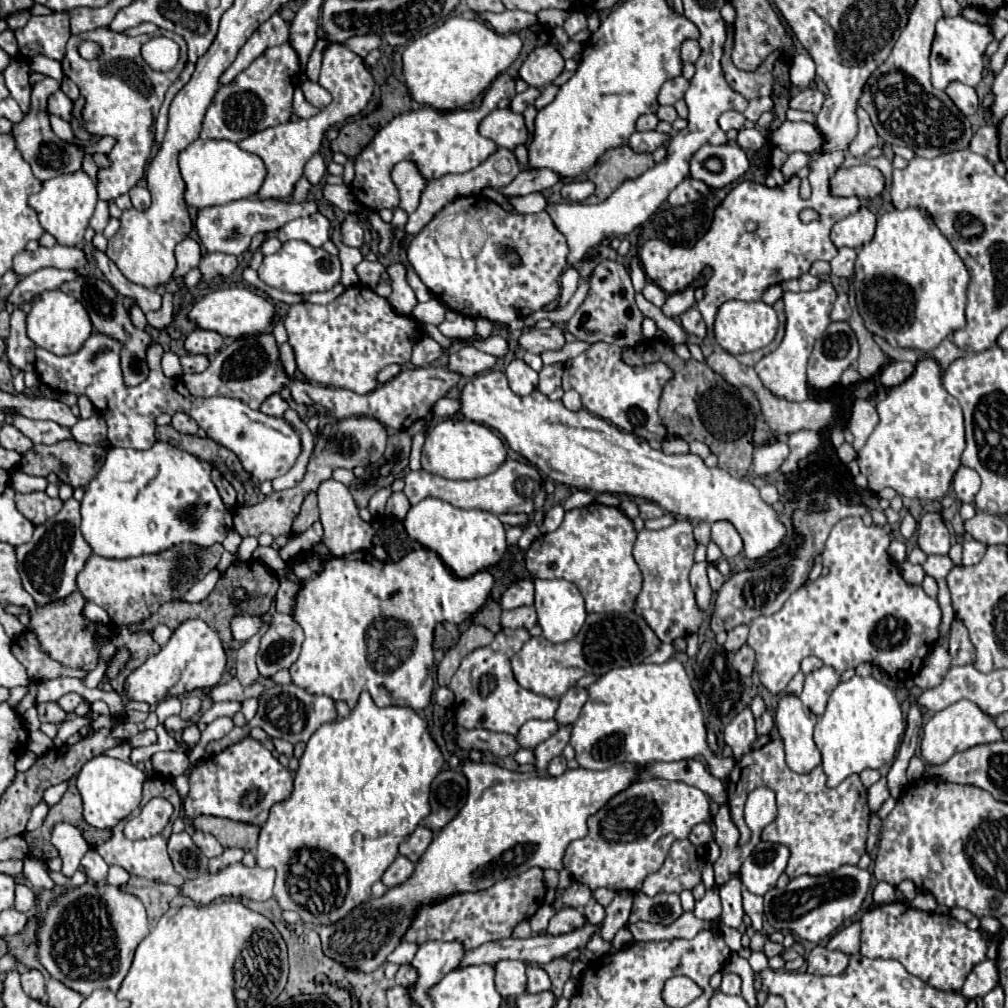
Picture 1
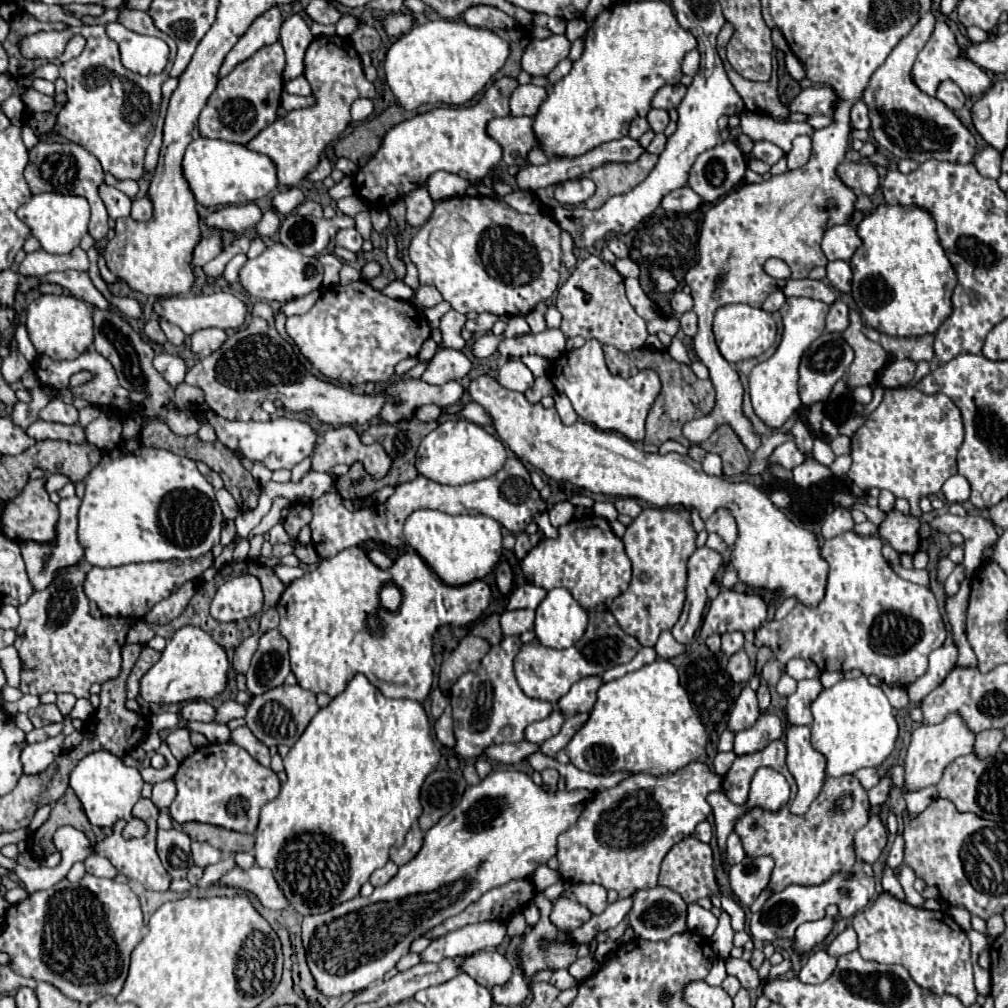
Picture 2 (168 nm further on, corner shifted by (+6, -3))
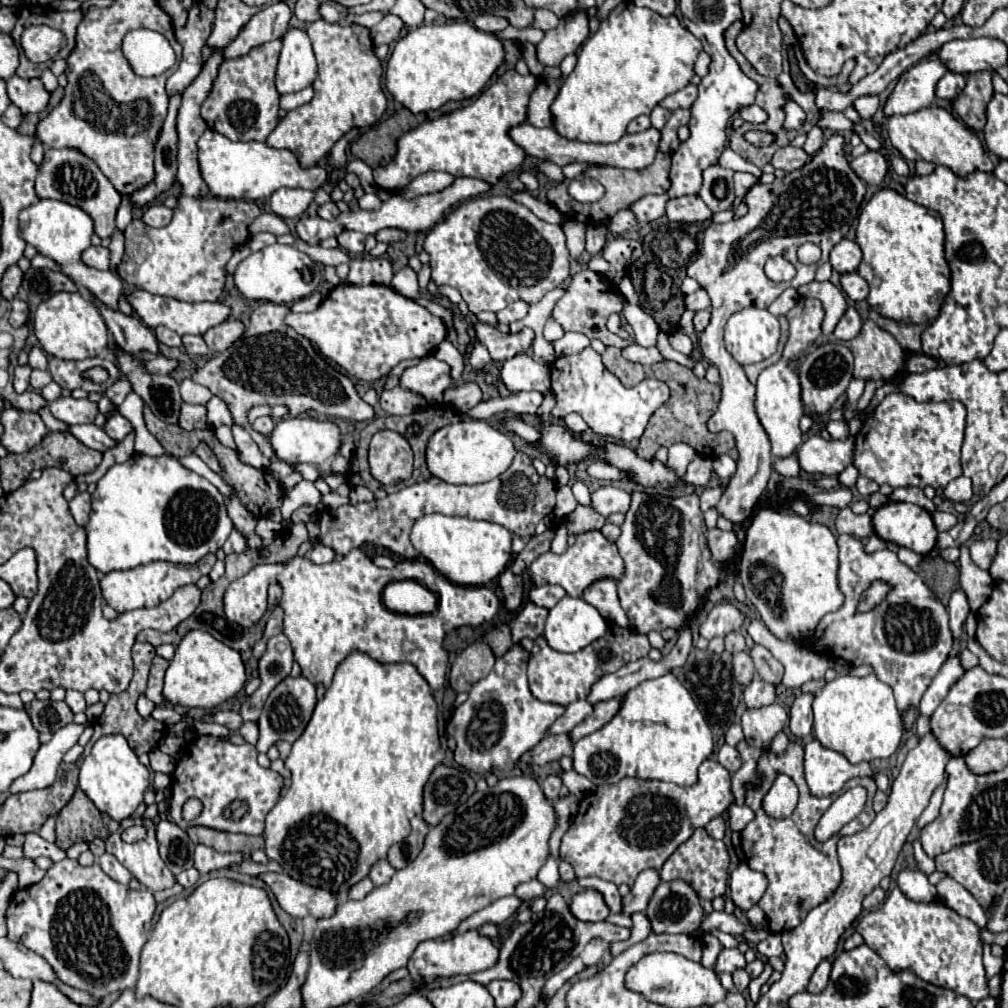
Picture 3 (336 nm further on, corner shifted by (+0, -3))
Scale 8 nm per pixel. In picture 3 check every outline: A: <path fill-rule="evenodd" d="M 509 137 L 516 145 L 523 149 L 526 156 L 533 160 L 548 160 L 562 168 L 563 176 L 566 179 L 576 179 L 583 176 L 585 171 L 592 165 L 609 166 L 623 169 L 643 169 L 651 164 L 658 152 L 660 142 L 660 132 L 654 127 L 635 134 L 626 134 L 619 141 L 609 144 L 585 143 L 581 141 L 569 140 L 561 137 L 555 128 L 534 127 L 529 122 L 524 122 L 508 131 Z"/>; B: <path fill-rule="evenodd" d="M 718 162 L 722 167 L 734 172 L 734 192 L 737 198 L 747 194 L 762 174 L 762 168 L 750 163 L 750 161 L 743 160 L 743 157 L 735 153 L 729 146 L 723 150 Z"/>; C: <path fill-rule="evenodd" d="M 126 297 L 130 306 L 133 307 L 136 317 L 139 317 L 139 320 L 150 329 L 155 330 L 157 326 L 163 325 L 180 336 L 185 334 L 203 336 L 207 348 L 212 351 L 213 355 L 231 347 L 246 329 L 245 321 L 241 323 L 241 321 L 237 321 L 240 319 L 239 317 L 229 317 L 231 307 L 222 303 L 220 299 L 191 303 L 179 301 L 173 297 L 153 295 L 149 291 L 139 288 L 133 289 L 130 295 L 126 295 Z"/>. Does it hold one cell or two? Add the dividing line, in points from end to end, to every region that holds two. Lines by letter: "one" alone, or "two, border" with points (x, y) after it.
A: two, border (592, 164), (585, 161), (569, 162), (562, 168)
B: two, border (734, 172), (749, 172), (758, 177)
C: two, border (230, 318), (211, 326), (201, 335)

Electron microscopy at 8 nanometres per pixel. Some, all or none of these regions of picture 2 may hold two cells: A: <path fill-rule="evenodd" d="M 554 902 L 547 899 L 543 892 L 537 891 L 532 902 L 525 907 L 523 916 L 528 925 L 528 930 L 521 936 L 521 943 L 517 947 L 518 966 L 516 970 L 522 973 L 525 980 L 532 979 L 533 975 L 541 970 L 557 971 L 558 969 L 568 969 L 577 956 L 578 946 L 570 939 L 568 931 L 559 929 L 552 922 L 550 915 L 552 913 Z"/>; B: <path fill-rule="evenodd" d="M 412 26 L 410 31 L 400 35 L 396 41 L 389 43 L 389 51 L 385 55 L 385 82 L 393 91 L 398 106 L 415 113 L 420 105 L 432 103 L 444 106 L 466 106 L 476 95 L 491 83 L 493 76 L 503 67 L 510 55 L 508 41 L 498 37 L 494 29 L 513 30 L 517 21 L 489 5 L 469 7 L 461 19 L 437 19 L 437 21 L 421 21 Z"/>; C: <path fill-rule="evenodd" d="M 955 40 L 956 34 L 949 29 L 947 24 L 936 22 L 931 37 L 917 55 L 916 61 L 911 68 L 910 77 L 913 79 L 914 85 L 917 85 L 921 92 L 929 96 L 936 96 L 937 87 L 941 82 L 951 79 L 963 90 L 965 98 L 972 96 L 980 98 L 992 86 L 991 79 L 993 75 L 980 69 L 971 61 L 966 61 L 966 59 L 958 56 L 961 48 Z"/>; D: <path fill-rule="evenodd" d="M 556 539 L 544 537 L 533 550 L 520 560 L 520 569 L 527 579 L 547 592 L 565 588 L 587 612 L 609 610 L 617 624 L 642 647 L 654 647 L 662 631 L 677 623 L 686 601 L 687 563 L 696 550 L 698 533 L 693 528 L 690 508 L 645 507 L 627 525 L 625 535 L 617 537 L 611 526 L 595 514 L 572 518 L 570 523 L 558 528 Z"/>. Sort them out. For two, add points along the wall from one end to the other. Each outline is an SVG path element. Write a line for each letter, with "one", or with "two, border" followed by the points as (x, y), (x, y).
A: two, border (533, 900), (539, 909), (539, 917), (534, 924), (528, 927)
B: two, border (461, 19), (466, 24), (492, 30)
C: one
D: two, border (621, 538), (624, 552), (631, 563), (631, 575), (628, 585), (610, 603), (609, 609)

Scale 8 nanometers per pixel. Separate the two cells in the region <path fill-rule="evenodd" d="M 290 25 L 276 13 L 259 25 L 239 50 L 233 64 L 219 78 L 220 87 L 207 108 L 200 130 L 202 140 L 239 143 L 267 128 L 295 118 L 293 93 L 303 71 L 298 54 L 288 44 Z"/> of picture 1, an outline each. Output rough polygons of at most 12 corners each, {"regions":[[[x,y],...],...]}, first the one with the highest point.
{"regions":[[[276,13],[259,25],[219,78],[227,85],[267,48],[288,43],[290,25]],[[267,48],[207,108],[202,140],[239,143],[295,118],[303,71]]]}

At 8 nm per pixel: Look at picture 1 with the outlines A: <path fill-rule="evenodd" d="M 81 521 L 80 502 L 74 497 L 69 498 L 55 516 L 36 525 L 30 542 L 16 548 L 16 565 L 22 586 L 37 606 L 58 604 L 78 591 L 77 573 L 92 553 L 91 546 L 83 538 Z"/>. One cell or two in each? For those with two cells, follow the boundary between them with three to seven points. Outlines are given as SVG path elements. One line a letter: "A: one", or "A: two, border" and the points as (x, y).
A: one

